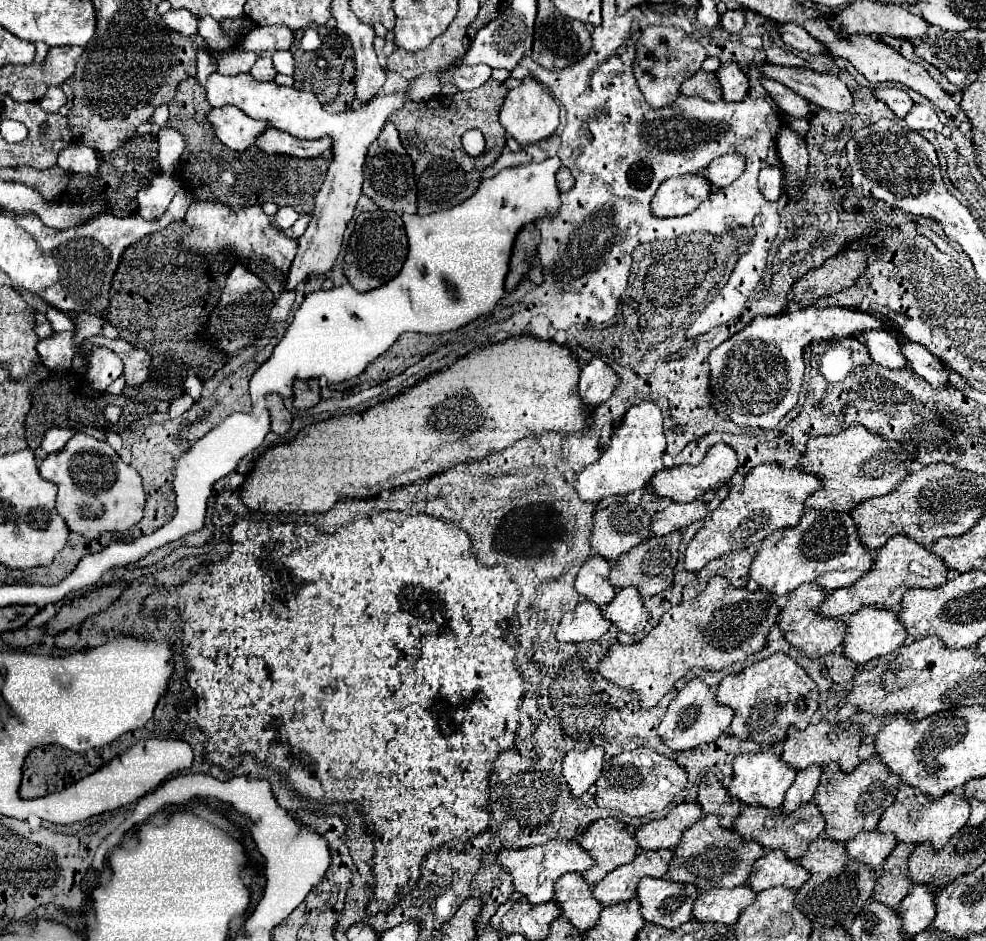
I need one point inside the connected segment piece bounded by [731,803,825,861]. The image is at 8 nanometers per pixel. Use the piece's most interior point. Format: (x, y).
(792, 835)

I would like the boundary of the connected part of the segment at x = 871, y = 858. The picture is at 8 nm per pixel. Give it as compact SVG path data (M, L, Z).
M873 831L873 833L861 833L861 837L857 837L857 841L849 841L845 849L851 859L857 859L857 863L871 865L873 871L879 871L887 855L895 849L895 845L897 841L893 839L891 833Z

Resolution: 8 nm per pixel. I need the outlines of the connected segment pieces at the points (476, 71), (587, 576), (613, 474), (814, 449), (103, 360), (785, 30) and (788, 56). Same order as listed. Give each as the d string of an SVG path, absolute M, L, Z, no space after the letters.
M461 65L455 69L449 69L449 73L445 73L445 83L455 85L457 91L473 91L477 87L481 87L489 77L491 77L491 67L489 65Z
M591 555L579 569L575 579L575 591L589 599L591 603L603 607L609 603L615 595L615 587L609 585L609 569L611 565L607 561L601 561L601 557Z
M639 403L633 405L625 415L621 425L615 427L611 435L609 447L601 453L601 457L583 469L583 473L575 481L575 491L579 493L581 501L595 501L601 503L609 497L633 493L649 483L649 477L663 469L663 453L665 453L665 433L659 423L661 411L655 403Z
M851 425L839 435L813 437L805 447L807 449L797 467L821 479L821 487L805 501L805 507L809 509L849 511L865 499L887 495L905 477L901 473L901 469L905 469L901 467L901 461L905 465L905 451L909 447L873 435L863 425Z
M95 347L89 353L87 381L95 391L105 391L123 373L121 359L107 347Z
M787 23L787 25L777 25L777 31L781 33L783 43L787 43L789 47L797 49L797 51L807 51L807 53L825 53L823 45L817 45L817 41L809 39L805 29L801 29L795 23Z
M763 35L763 49L767 53L767 61L771 61L773 65L781 65L781 67L807 67L807 61L803 61L795 53L787 53L781 47L777 47L769 39L769 35Z

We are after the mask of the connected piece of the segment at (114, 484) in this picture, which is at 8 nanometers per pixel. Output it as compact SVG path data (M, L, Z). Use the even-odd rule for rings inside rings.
M77 433L61 451L43 459L39 475L59 487L57 513L65 519L69 531L79 533L87 541L93 541L103 533L127 531L143 519L145 493L141 477L131 465L121 461L107 441Z

